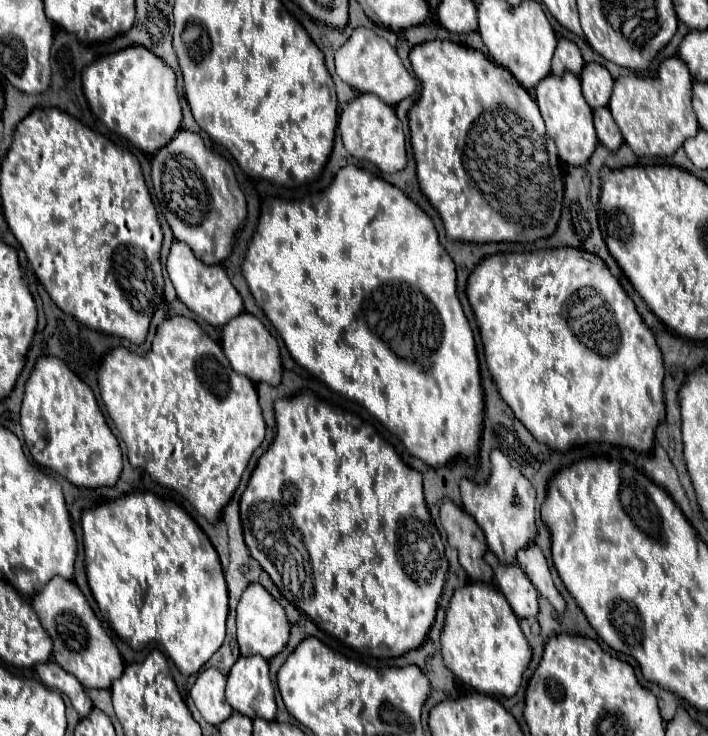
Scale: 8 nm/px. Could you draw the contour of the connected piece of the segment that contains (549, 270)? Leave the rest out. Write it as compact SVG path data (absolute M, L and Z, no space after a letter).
M553 248L541 250L539 254L493 254L483 258L469 276L467 284L467 298L479 322L481 340L485 348L485 360L493 382L501 394L501 398L509 404L513 414L525 424L525 428L551 450L567 452L575 444L599 442L599 444L613 444L625 446L637 452L649 452L655 442L655 428L665 420L665 402L663 402L663 358L661 350L655 344L651 330L643 324L641 316L635 310L635 304L619 286L615 276L603 266L603 260L595 254L587 254L575 248Z

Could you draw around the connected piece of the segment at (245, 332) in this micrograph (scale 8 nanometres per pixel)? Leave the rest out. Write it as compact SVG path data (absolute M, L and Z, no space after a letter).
M247 312L239 314L233 318L225 328L223 328L223 352L231 364L231 368L247 378L251 378L255 384L257 382L267 382L271 386L277 386L281 382L281 356L279 356L279 346L277 340L271 336L271 332L263 326L263 322Z

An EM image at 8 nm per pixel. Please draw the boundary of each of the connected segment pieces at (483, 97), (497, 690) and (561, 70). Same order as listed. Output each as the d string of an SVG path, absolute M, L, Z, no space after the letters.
M431 40L415 46L409 54L415 76L421 80L421 96L417 104L409 112L409 128L411 128L411 148L417 162L417 178L423 194L429 198L431 206L437 208L449 240L461 242L535 242L539 238L547 238L555 232L559 216L561 216L561 200L563 200L563 174L559 168L559 156L555 142L545 138L545 124L539 114L537 102L527 94L527 90L499 64L491 62L479 50L471 50L459 46L449 40Z
M471 582L457 588L447 610L441 634L441 652L447 668L467 686L489 696L513 696L533 650L519 628L519 620L503 594L491 584Z
M559 38L557 42L557 50L555 50L555 56L553 56L553 68L551 68L551 74L555 76L563 76L565 72L571 72L575 76L581 74L583 70L583 58L581 58L581 52L579 48L567 40L567 38Z

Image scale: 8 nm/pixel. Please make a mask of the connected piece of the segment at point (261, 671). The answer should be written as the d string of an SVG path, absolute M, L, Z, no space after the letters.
M239 656L227 674L225 698L239 714L275 720L275 690L267 660L261 656Z

